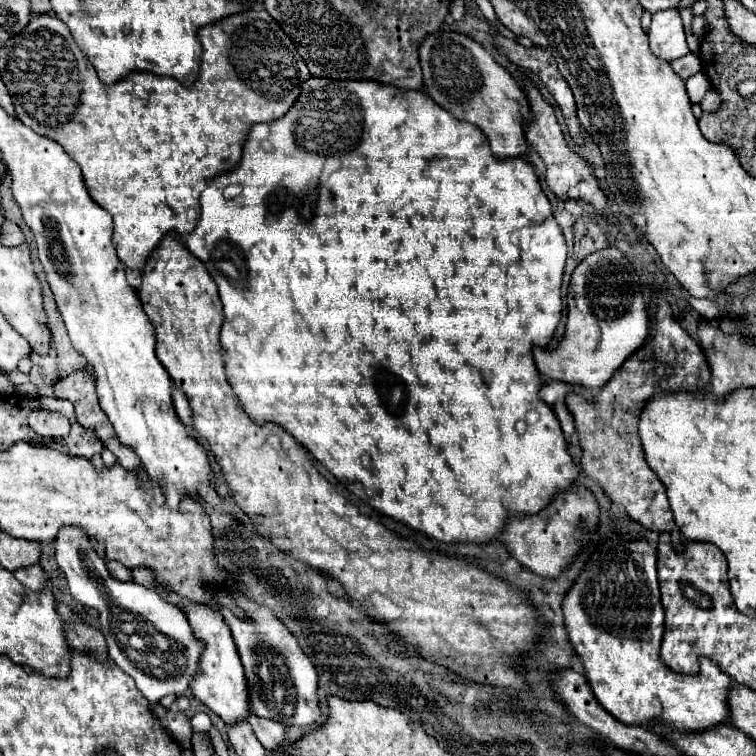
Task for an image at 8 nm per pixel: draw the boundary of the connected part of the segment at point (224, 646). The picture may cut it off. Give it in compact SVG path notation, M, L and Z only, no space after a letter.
M163 591L163 599L167 603L179 607L185 615L187 621L191 623L191 629L195 631L195 639L203 643L203 655L199 659L199 671L195 673L195 679L191 681L191 693L197 701L207 705L213 713L217 713L227 725L247 719L249 717L249 695L247 695L247 685L245 685L245 673L241 659L237 655L231 631L221 615L221 611L215 611L215 607L203 607L201 603L187 603L187 599L179 599L173 591Z

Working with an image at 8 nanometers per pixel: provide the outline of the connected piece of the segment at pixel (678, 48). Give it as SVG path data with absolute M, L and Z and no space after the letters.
M677 9L655 11L651 17L653 19L651 19L647 37L649 37L649 47L655 57L671 63L689 53L700 54L700 51L691 52L687 47L683 21L681 21Z

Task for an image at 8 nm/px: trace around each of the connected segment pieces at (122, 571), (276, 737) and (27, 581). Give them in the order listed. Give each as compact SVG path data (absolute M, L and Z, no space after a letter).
M109 561L107 563L107 569L109 569L109 575L117 581L131 581L131 569L127 569L123 563L115 563L115 561Z
M251 715L251 719L247 719L255 737L263 743L265 749L277 749L283 745L283 737L285 737L285 727L277 721L271 719L263 719L263 717L255 717Z
M40 564L18 569L13 574L19 583L23 583L25 587L29 587L33 591L41 591L43 587L51 586L51 579L47 576Z

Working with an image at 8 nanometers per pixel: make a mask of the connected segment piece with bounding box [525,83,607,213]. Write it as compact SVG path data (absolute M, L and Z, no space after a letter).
M527 83L527 95L529 95L529 101L531 101L531 113L533 113L533 121L525 129L527 131L527 143L539 153L539 157L543 159L543 163L547 167L545 179L547 179L549 189L563 201L567 201L567 199L583 199L583 201L591 203L599 213L603 213L603 209L607 207L607 197L599 189L597 179L593 177L591 165L585 163L579 155L569 151L567 141L565 141L563 131L561 131L561 125L557 123L553 107L541 97L541 93L531 83Z

